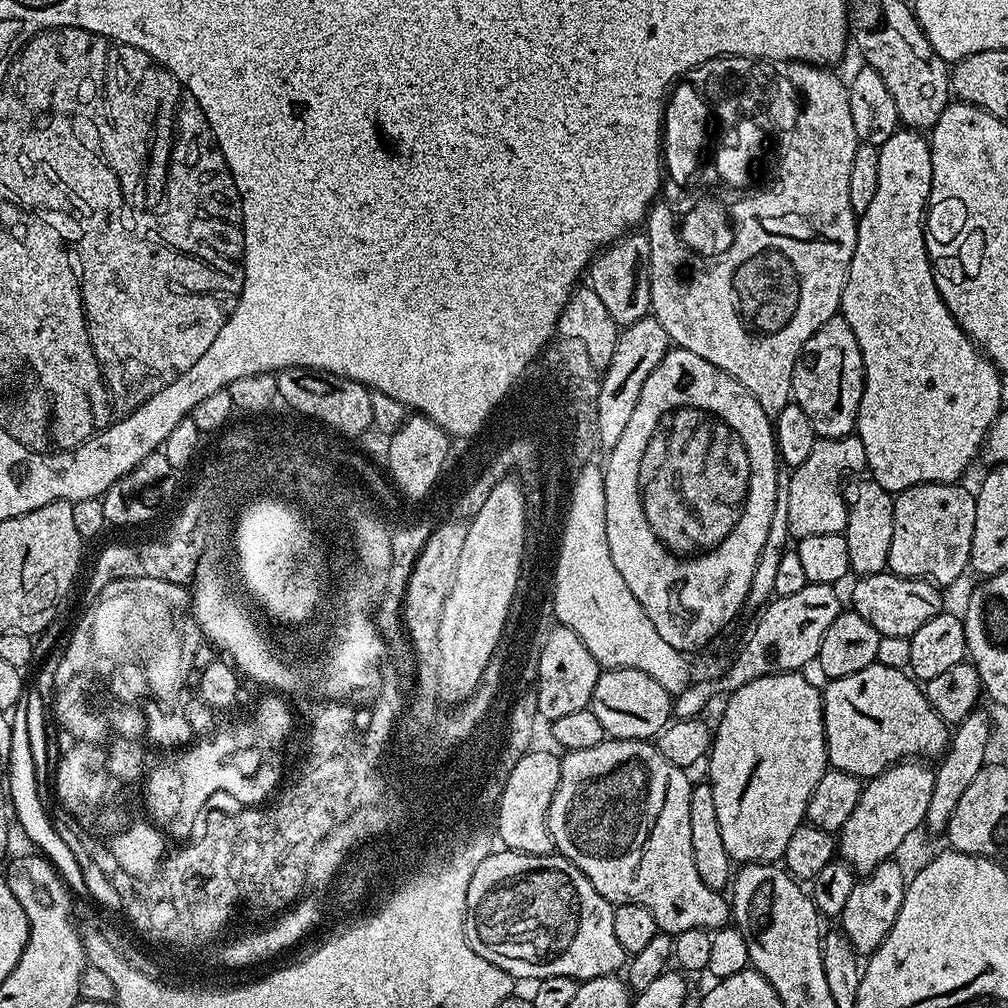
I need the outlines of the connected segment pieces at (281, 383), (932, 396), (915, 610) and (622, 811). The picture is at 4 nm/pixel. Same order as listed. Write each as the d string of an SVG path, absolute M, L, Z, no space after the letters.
M284 368L275 373L276 385L290 399L290 406L297 417L309 416L309 421L328 420L344 432L361 432L368 424L368 399L372 392L364 384L354 382L345 376L335 376L329 372L314 372L310 368Z
M901 127L890 138L886 138L884 144L879 145L878 154L878 191L870 206L866 206L864 212L859 213L856 221L856 245L854 246L854 258L848 267L848 277L842 290L840 299L840 312L844 321L854 330L854 338L858 338L858 350L862 350L862 362L864 363L864 393L860 409L856 415L855 435L860 437L862 446L866 450L867 471L871 479L878 482L887 492L905 492L910 486L919 484L954 484L961 479L960 475L972 464L975 456L982 452L984 437L988 435L988 429L992 427L996 417L1002 411L1000 405L1000 379L1002 373L979 348L973 344L968 335L960 329L958 322L950 314L946 302L938 294L938 286L934 286L934 274L928 261L928 251L924 241L924 217L928 210L930 198L930 186L932 185L932 145L927 135L911 128Z
M887 570L878 574L861 576L851 585L851 611L857 612L878 634L882 636L912 637L918 626L926 626L930 618L934 618L942 611L940 604L941 589L931 580L915 580L905 576L895 576Z
M606 738L598 746L590 746L590 750L574 750L560 756L558 788L554 790L548 810L551 831L558 840L560 835L561 842L569 848L568 861L582 870L594 890L613 906L646 906L646 910L654 914L657 929L669 934L695 928L715 930L725 927L730 920L730 904L725 893L706 886L694 867L694 846L690 846L693 781L688 780L688 776L685 769L666 762L655 743Z

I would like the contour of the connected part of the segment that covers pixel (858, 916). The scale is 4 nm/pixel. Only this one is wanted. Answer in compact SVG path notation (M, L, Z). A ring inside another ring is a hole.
M895 859L882 862L874 871L857 879L854 890L850 890L850 899L838 918L839 927L861 957L867 958L876 951L886 934L890 934L890 926L894 926L894 918L898 918L898 910L902 910L906 875L896 863Z

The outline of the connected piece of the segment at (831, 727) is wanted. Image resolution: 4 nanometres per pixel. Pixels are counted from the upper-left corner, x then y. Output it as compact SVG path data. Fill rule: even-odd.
M875 663L825 685L824 737L832 768L871 778L909 758L939 757L947 749L949 725L932 709L923 687L905 669Z

